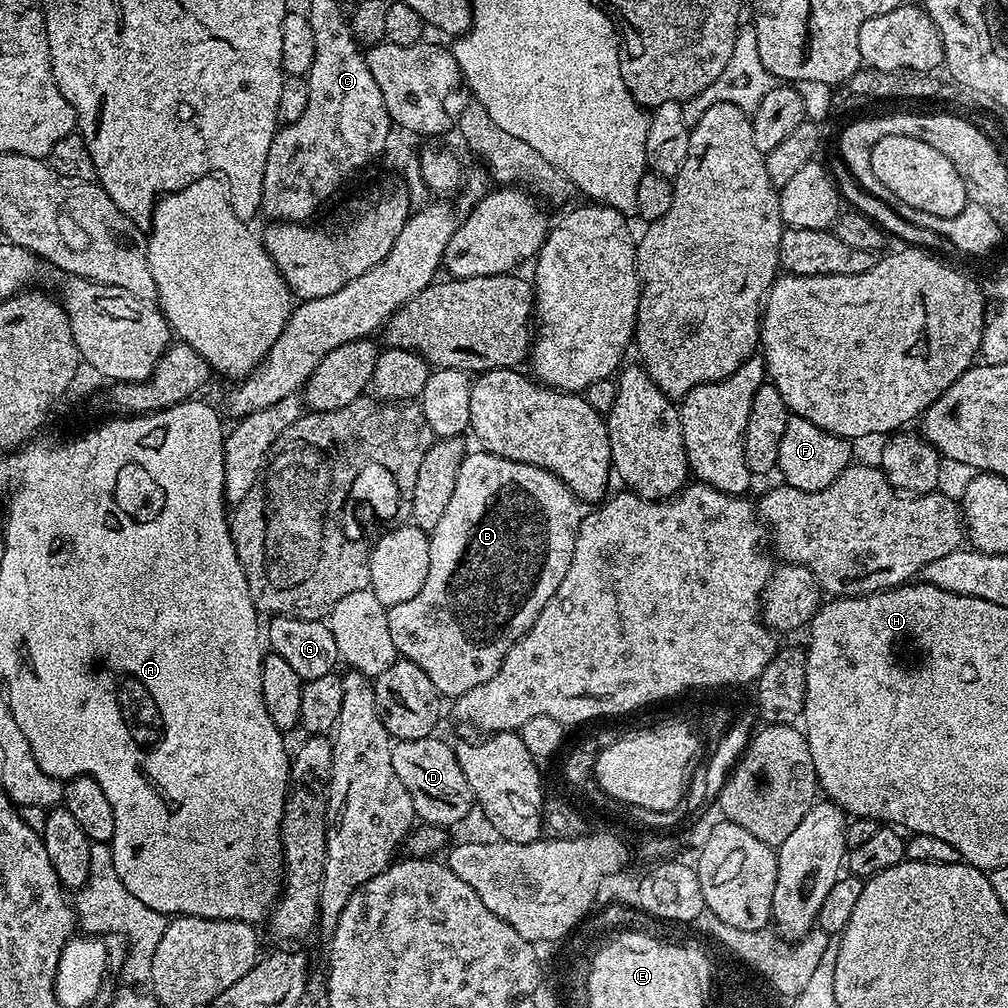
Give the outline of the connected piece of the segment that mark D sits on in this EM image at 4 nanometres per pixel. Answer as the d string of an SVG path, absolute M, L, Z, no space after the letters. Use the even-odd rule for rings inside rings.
M433 734L417 740L395 741L392 761L394 774L398 774L402 786L406 786L417 817L425 824L449 826L467 818L468 811L474 808L474 797L466 774L462 774L462 766L458 766L455 747L438 737Z

